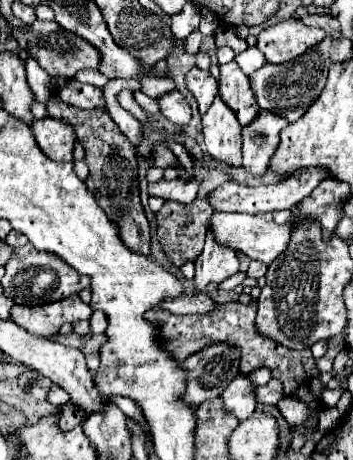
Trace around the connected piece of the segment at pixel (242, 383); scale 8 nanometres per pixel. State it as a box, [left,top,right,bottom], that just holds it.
[220,375,254,421]

